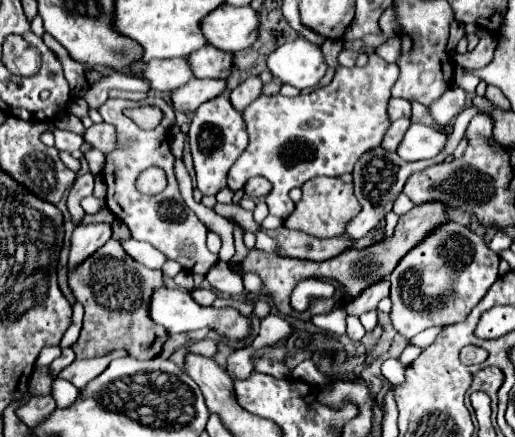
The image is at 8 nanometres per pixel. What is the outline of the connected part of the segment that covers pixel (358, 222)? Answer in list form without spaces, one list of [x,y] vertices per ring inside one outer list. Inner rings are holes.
[[[374,148],[372,152],[364,152],[364,156],[360,156],[360,160],[356,162],[356,168],[352,170],[352,186],[354,186],[354,194],[362,206],[360,214],[346,226],[346,234],[354,240],[366,236],[390,210],[392,210],[392,204],[396,200],[396,196],[402,192],[406,180],[414,174],[414,172],[420,172],[428,166],[434,166],[438,162],[442,162],[446,156],[438,154],[436,158],[430,158],[430,160],[420,160],[420,162],[404,162],[400,160],[400,156],[396,152],[384,152],[384,148]]]

